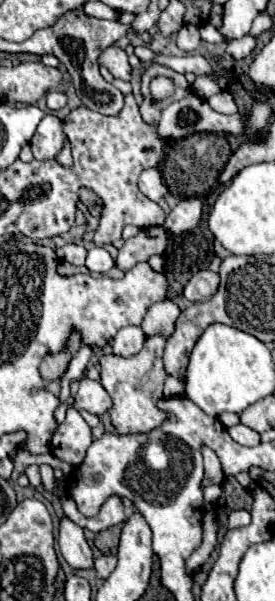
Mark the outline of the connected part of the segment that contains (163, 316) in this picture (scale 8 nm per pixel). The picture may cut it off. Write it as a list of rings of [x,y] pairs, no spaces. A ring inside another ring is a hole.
[[[163,300],[153,304],[147,314],[145,320],[141,324],[145,336],[155,336],[155,334],[163,334],[163,336],[171,336],[173,328],[175,328],[175,320],[179,316],[179,306],[173,300]]]

